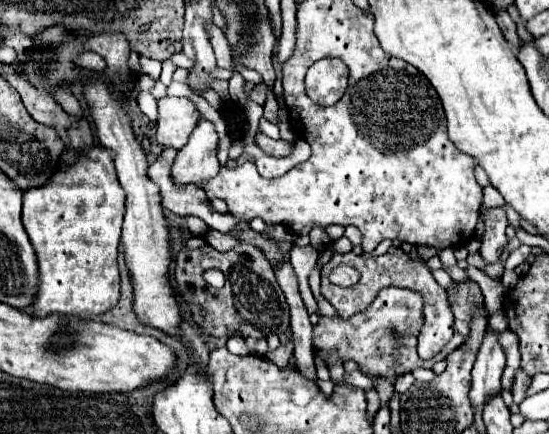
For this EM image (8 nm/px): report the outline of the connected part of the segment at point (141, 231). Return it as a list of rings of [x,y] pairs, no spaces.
[[[97,76],[89,78],[87,86],[83,88],[85,100],[89,104],[91,116],[95,120],[99,142],[117,152],[115,156],[115,168],[119,182],[123,190],[127,192],[127,212],[123,222],[123,254],[125,264],[131,276],[133,284],[133,312],[137,314],[137,320],[145,326],[153,326],[169,336],[183,338],[181,332],[181,306],[175,298],[175,288],[169,282],[169,262],[171,262],[171,238],[169,238],[169,224],[165,220],[165,212],[161,206],[161,194],[157,190],[157,184],[151,182],[147,176],[147,154],[141,148],[141,142],[133,134],[131,116],[129,112],[119,104],[119,100],[111,94],[109,86]]]

